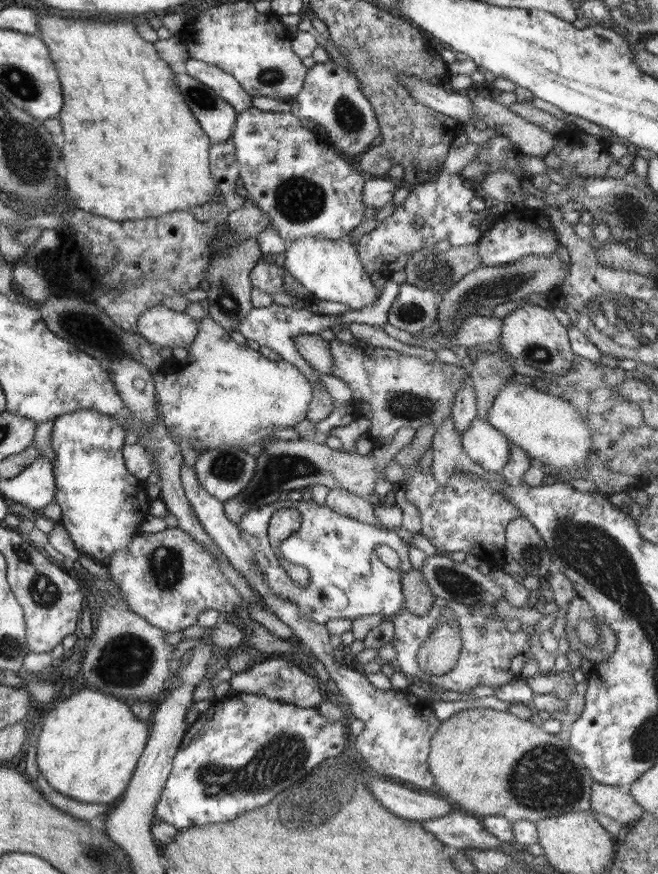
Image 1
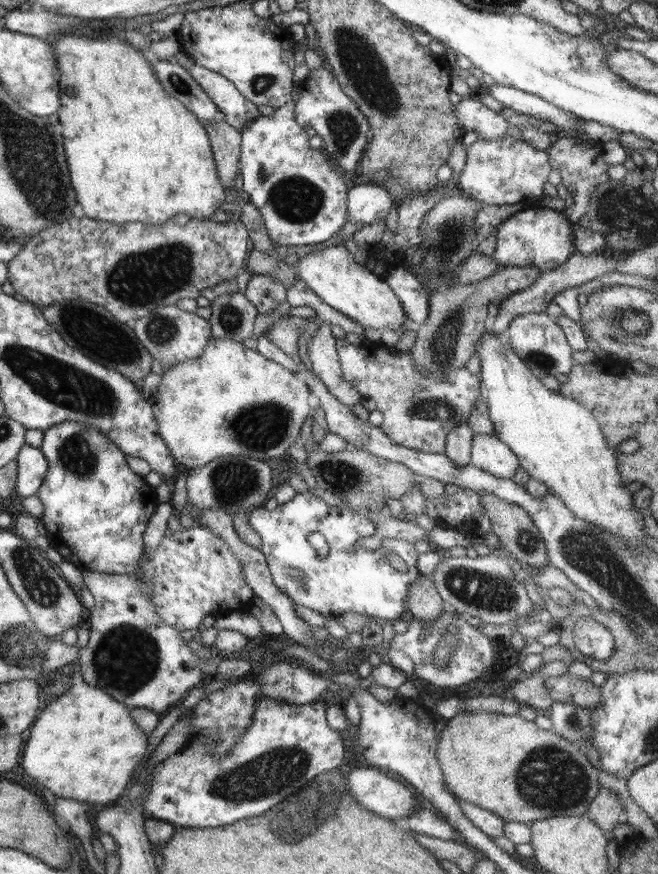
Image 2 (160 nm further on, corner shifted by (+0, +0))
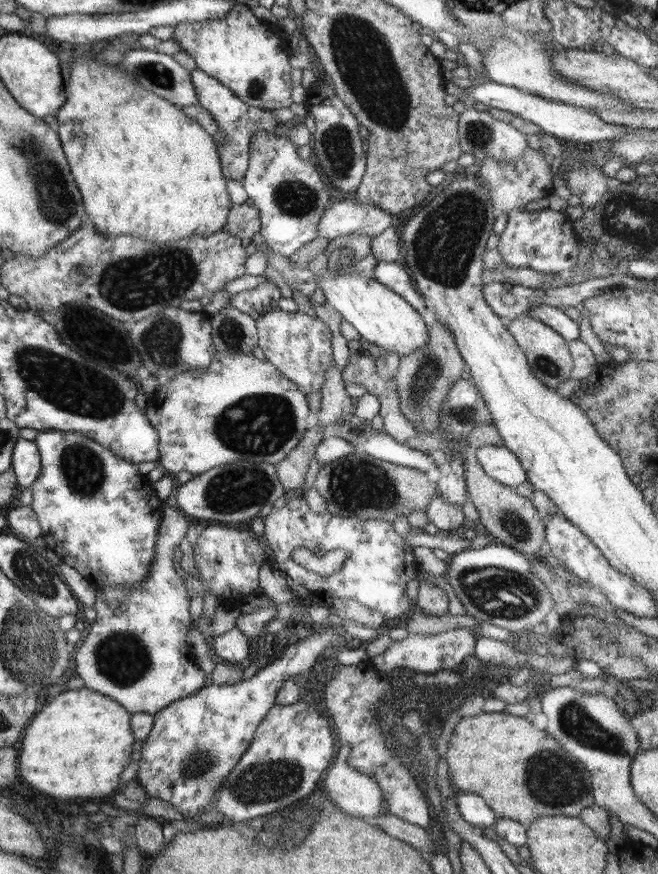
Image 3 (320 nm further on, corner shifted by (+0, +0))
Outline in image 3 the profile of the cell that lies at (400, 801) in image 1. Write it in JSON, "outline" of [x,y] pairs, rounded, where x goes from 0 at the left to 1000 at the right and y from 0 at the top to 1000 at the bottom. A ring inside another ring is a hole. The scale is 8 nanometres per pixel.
{"outline":[[[523,860],[515,862],[486,892],[500,914],[535,934],[556,937],[587,930],[573,892],[538,881],[523,867]]]}

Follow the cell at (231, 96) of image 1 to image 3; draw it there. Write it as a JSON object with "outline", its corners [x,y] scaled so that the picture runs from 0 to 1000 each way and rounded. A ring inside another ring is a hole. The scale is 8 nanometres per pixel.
{"outline":[[[299,78],[289,81],[290,93],[293,94],[296,106],[299,110],[299,119],[316,126],[325,134],[327,141],[333,144],[336,153],[336,164],[330,166],[333,180],[336,181],[336,193],[345,206],[357,206],[365,211],[369,211],[369,206],[378,189],[378,167],[383,162],[384,156],[403,149],[404,151],[419,151],[419,146],[426,144],[426,138],[419,135],[419,132],[413,127],[397,125],[386,121],[377,121],[369,114],[365,114],[345,98],[340,98],[333,92],[328,92],[324,87],[301,80]]]}

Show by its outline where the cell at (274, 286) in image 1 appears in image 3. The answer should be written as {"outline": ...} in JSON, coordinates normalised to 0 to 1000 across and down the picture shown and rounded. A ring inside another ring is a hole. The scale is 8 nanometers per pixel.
{"outline":[[[407,320],[404,324],[398,324],[395,328],[391,327],[383,332],[354,336],[348,348],[391,365],[407,356],[422,354],[426,340],[429,340],[426,331],[415,322]]]}

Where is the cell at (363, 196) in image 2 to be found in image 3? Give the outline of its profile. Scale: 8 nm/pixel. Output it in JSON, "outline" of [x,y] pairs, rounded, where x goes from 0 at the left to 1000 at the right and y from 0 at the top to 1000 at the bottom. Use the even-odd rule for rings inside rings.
{"outline":[[[538,224],[511,229],[486,249],[483,271],[498,276],[529,269],[568,272],[596,260],[597,249],[579,236],[544,232]]]}

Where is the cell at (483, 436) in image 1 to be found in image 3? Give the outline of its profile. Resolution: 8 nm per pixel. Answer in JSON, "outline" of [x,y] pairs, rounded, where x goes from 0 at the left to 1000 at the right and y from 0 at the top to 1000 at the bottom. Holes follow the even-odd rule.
{"outline":[[[766,509],[763,510],[733,510],[719,513],[725,527],[754,551],[764,556],[784,557],[801,551],[801,540],[789,527],[789,524]]]}

